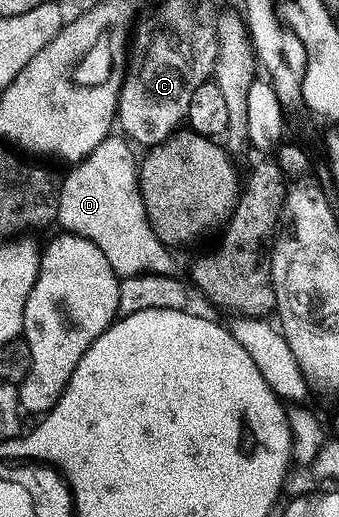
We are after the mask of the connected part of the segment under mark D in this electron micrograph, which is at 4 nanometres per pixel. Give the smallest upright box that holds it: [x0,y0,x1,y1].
[58,135,172,276]

